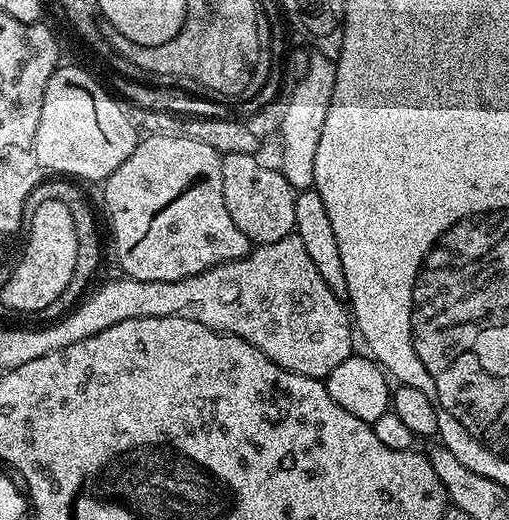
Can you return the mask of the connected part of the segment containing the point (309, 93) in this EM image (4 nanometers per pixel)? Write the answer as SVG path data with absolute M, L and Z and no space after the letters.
M312 51L308 57L306 77L302 77L302 81L298 81L298 85L291 88L287 96L286 114L278 136L278 142L280 142L278 169L297 192L307 191L312 187L314 153L318 150L318 140L322 138L322 124L325 123L326 112L330 109L330 97L334 97L335 80L335 62L322 57L322 53Z

